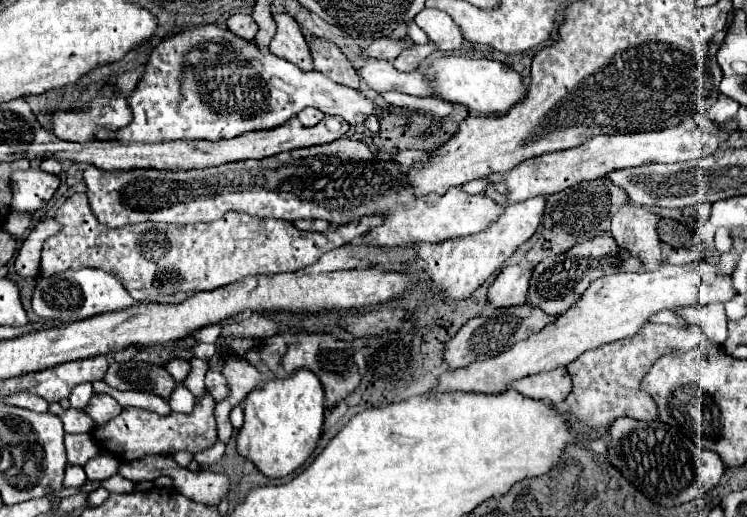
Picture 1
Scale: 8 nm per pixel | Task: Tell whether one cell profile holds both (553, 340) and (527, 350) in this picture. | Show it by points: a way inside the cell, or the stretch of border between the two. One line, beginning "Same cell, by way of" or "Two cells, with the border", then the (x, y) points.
Same cell, by way of (540, 350)

